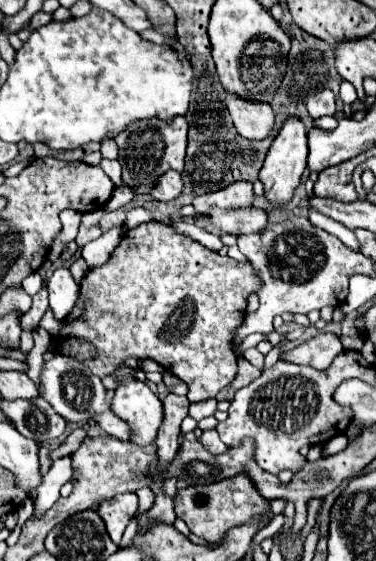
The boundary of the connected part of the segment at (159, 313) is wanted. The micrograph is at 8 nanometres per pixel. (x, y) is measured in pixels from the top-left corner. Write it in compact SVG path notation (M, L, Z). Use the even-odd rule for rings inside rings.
M150 222L150 224L140 224L138 228L132 228L128 232L124 232L120 244L116 246L116 250L110 254L108 262L102 264L102 266L96 266L96 268L90 268L86 272L86 276L82 278L82 284L80 284L80 296L72 308L72 312L62 320L62 326L60 326L60 334L58 334L58 340L60 344L66 342L66 340L80 340L80 342L90 342L94 348L96 348L96 356L94 358L88 358L88 360L82 360L82 364L86 364L98 378L104 378L108 376L116 366L120 366L124 360L128 358L136 358L136 360L146 360L146 358L152 358L156 360L160 366L164 366L168 372L176 372L178 378L182 378L186 384L188 384L188 400L190 402L200 402L200 400L208 400L208 398L214 398L226 384L230 384L236 376L236 354L232 350L232 344L230 344L230 334L232 330L244 320L244 312L246 312L246 298L250 292L256 292L260 288L260 280L256 278L256 274L252 272L252 264L250 262L236 262L232 260L230 256L220 256L218 252L212 252L208 250L206 246L198 244L196 240L188 238L188 236L182 236L178 232L174 232L172 226L166 226L166 224L158 224L158 222Z

